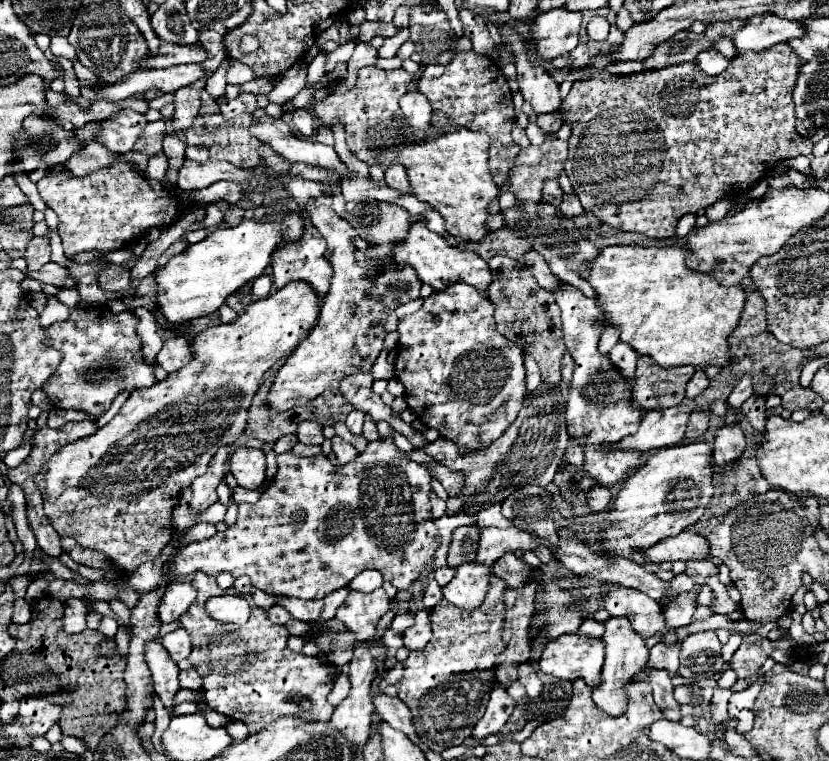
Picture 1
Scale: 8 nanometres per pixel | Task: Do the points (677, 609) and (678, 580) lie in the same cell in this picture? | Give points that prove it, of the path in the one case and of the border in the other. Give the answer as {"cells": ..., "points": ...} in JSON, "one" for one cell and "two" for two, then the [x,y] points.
{"cells":"two","points":[[675,596],[681,596],[682,594],[691,592],[698,584]]}

